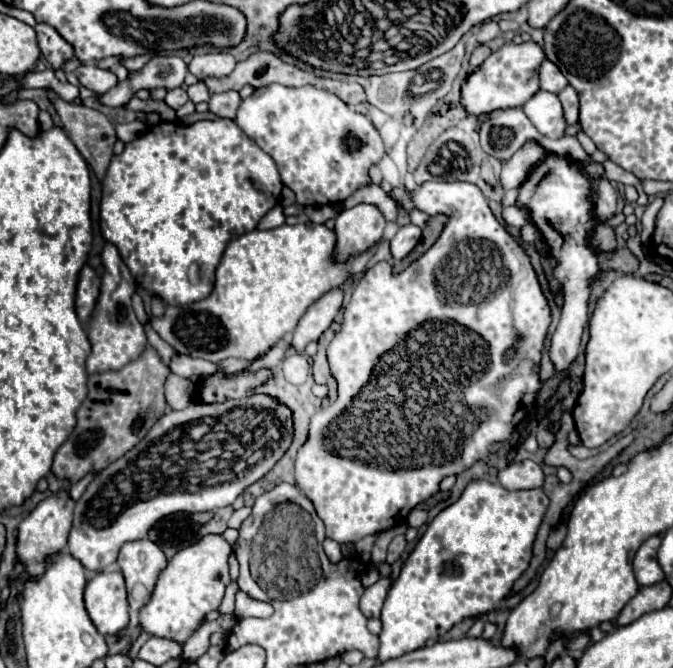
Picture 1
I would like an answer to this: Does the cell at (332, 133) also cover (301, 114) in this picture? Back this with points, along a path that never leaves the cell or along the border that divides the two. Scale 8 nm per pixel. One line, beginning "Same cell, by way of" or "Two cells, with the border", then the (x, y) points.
Same cell, by way of (317, 124)

